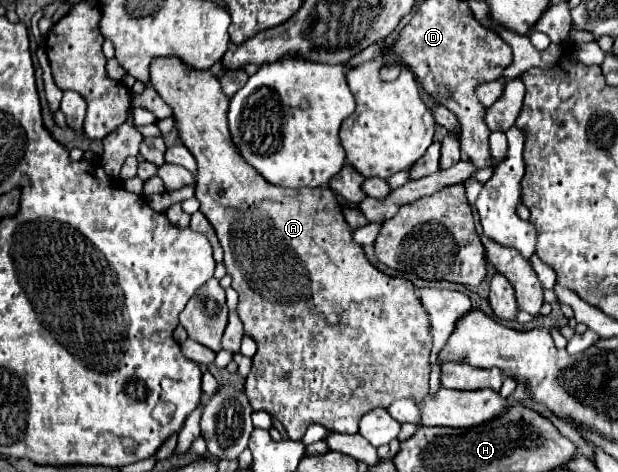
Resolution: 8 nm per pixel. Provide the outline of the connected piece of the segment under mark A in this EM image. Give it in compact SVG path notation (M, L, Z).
M155 58L149 66L149 74L151 74L151 86L157 90L157 94L163 98L163 102L167 102L173 108L173 116L177 120L177 130L179 136L183 140L183 144L191 150L191 154L195 156L199 170L197 170L197 190L195 190L195 198L201 204L201 212L207 216L207 220L211 222L211 226L217 232L217 238L223 246L225 252L225 266L227 266L227 274L233 278L233 288L239 294L239 318L245 326L245 334L251 336L257 342L257 354L253 356L253 366L251 372L245 380L243 392L251 404L253 410L265 410L267 414L271 414L273 418L277 418L291 440L299 440L309 424L321 424L327 430L333 432L345 432L345 434L355 434L357 432L357 424L361 420L363 414L367 414L369 410L377 408L377 406L389 406L393 400L397 398L411 398L411 400L423 400L429 392L429 352L431 352L431 324L429 324L429 316L425 312L425 308L421 306L419 298L415 296L415 288L409 280L405 278L391 278L383 272L379 272L363 254L363 248L357 246L351 238L351 228L347 226L343 214L341 214L341 206L335 198L335 194L323 186L323 188L299 188L299 190L291 190L291 188L279 188L273 186L269 182L265 182L247 162L243 162L243 158L239 156L239 152L235 150L233 142L231 142L231 134L227 130L227 106L229 100L227 96L221 92L221 84L217 80L217 76L213 76L209 70L197 70L191 68L187 64L183 64L179 58Z

